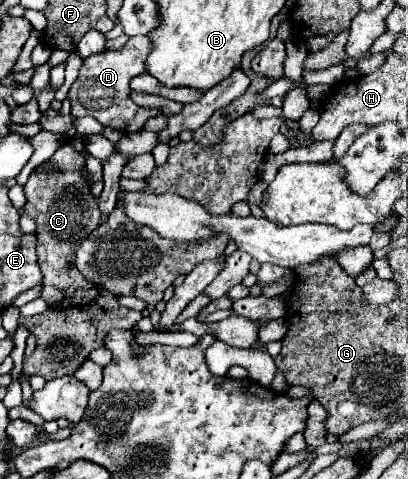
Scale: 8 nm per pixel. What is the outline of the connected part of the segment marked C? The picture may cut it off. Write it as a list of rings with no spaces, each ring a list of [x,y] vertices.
[[[64,143],[46,165],[56,165],[60,171],[48,179],[44,179],[44,173],[38,173],[38,171],[30,175],[28,183],[24,185],[28,203],[20,213],[30,215],[38,225],[36,255],[38,255],[38,267],[42,273],[40,297],[46,301],[46,305],[54,305],[62,301],[64,297],[70,297],[76,289],[94,287],[92,283],[82,281],[72,261],[74,261],[76,249],[80,247],[80,241],[84,241],[100,225],[100,211],[98,211],[96,197],[84,193],[84,179],[80,177],[80,169],[84,169],[86,157],[76,153],[70,143]]]

